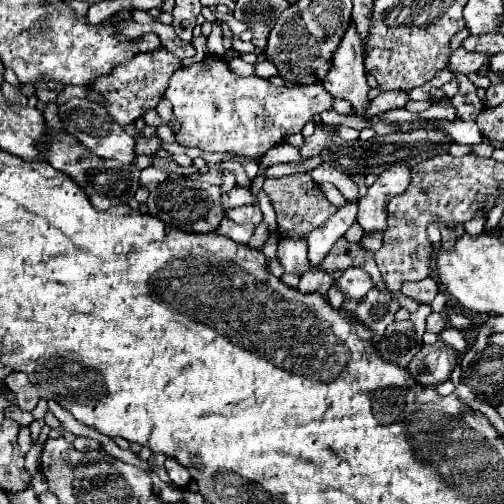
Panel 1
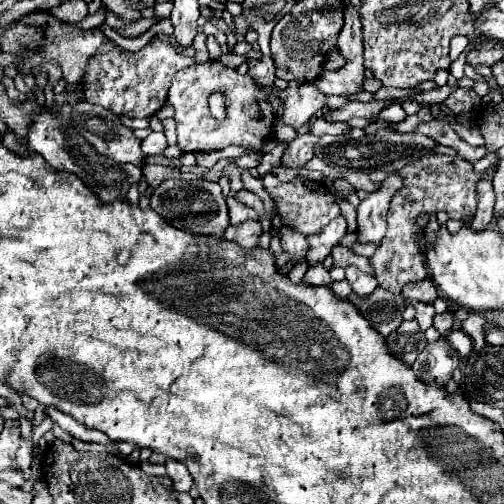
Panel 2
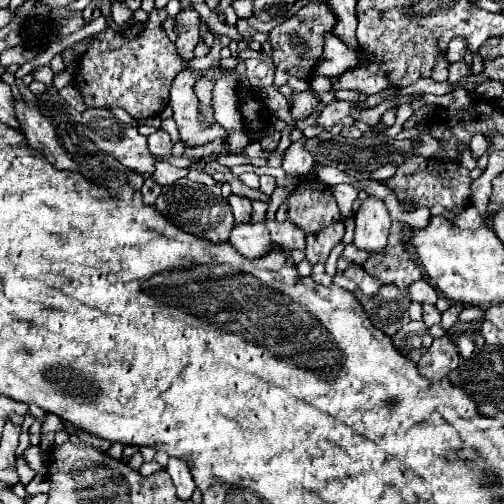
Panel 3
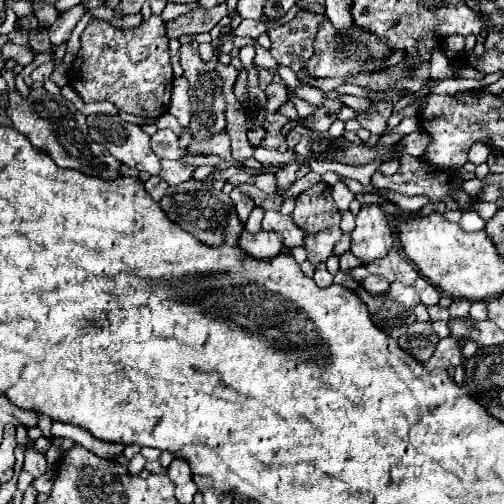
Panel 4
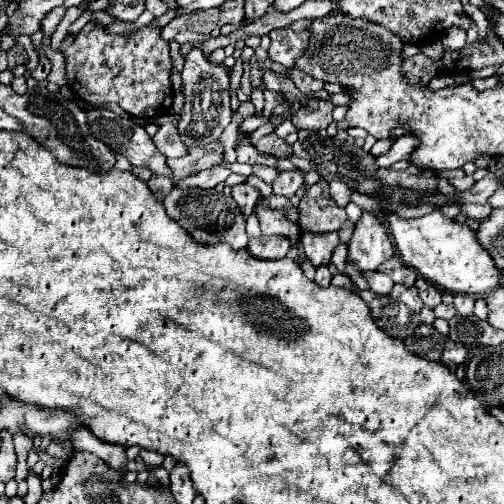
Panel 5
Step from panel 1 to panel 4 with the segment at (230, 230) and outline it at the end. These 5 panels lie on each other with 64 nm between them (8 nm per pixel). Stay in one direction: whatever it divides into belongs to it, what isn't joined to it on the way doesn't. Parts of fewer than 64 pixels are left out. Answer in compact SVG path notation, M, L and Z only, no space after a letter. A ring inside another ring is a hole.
M244 232L244 236L240 238L240 248L244 248L244 252L252 254L254 258L272 258L278 256L284 248L282 236L276 232L258 232L258 234L250 234Z

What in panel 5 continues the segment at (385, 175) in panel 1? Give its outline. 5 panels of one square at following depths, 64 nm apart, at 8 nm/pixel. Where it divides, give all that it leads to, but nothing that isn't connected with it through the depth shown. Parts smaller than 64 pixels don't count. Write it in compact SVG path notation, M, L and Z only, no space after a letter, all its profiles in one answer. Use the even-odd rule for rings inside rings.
M364 212L348 242L348 262L354 262L360 272L376 272L378 266L392 256L394 246L388 236L388 224Z

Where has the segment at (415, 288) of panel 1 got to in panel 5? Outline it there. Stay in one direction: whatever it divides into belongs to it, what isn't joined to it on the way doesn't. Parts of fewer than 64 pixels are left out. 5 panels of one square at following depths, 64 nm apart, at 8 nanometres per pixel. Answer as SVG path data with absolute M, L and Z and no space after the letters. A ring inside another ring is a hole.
M418 278L418 280L416 280L416 288L418 288L418 296L420 296L420 300L424 302L424 306L436 308L436 306L442 302L442 300L440 300L442 292L440 292L434 284L430 284L428 280Z

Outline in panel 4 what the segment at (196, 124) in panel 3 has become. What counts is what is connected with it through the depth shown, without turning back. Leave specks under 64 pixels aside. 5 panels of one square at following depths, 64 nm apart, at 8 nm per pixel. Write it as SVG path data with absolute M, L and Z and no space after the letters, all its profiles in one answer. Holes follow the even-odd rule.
M180 76L174 80L174 90L172 90L172 102L168 112L174 114L180 124L186 128L188 120L190 120L190 96L188 96L188 82Z

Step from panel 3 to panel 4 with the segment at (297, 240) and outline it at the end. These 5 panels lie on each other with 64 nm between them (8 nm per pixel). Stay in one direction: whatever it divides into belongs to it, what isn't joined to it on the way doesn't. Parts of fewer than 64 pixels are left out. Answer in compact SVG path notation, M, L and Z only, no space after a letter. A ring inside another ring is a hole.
M294 228L294 230L286 230L286 232L280 232L284 236L284 246L290 250L290 248L296 248L296 246L304 246L304 232L300 232L300 228Z

